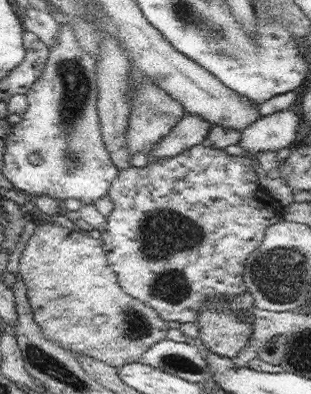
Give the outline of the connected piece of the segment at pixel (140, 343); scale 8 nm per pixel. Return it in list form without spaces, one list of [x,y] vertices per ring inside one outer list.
[[[36,196],[31,202],[44,213],[44,217],[39,219],[39,231],[29,239],[29,248],[22,252],[19,275],[26,283],[33,318],[42,327],[44,336],[54,340],[62,348],[102,360],[118,371],[123,365],[140,361],[154,343],[166,337],[168,322],[146,303],[128,295],[120,287],[118,277],[109,266],[106,253],[102,249],[101,240],[89,237],[88,233],[79,229],[62,227],[50,220],[49,216],[59,213],[63,207],[62,201],[47,196]]]

